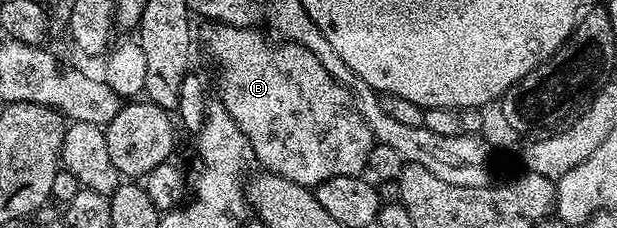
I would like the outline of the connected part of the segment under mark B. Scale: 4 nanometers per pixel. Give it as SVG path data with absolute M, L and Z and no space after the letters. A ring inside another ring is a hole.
M210 27L213 28L209 31L209 51L221 58L221 76L217 79L219 102L249 138L254 160L261 163L264 170L274 171L310 189L331 177L364 172L375 142L371 129L367 121L363 121L353 95L323 69L323 61L319 61L311 49L299 43L276 43L251 27Z

